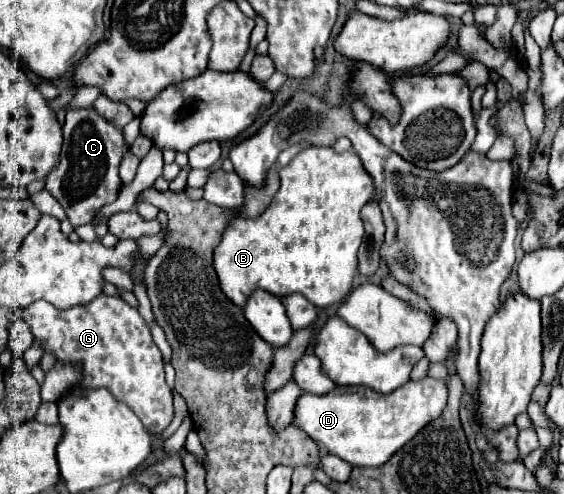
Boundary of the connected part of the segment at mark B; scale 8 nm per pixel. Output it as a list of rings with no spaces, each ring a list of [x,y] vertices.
[[[307,147],[305,151],[297,153],[293,161],[279,171],[279,175],[283,181],[281,189],[259,217],[239,217],[225,227],[221,243],[213,253],[213,267],[219,287],[239,309],[245,307],[255,289],[269,291],[275,297],[301,293],[319,309],[341,303],[349,295],[353,275],[357,271],[357,249],[363,239],[359,211],[367,201],[373,199],[373,179],[367,175],[361,159],[353,151],[335,153],[331,147]]]

